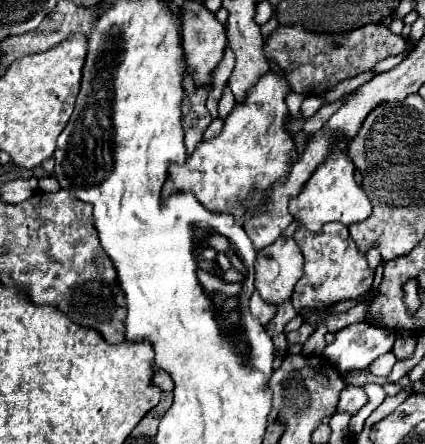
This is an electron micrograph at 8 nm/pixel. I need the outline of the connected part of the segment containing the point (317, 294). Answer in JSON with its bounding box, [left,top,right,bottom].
[292,223,374,313]

